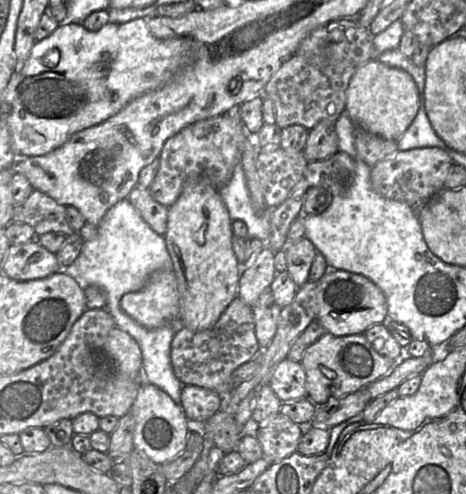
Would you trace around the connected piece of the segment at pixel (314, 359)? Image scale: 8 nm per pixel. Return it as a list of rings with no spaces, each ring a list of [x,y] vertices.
[[[325,333],[304,351],[301,365],[306,373],[306,389],[308,398],[316,405],[326,403],[329,399],[341,399],[354,393],[376,380],[386,376],[396,364],[395,361],[377,353],[364,334],[334,336]]]

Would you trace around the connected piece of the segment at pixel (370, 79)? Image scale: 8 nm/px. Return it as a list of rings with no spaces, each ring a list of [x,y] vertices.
[[[374,58],[355,69],[345,109],[354,125],[384,139],[398,141],[415,119],[419,104],[419,92],[412,76]]]

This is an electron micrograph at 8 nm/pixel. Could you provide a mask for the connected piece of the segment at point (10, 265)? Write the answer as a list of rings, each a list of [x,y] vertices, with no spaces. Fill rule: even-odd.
[[[32,240],[9,246],[2,273],[12,280],[29,281],[46,278],[60,269],[56,255]]]

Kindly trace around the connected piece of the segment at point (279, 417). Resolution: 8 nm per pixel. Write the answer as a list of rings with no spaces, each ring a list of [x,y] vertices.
[[[280,412],[264,422],[259,423],[256,426],[255,436],[261,445],[263,458],[271,465],[297,452],[305,427],[307,426],[301,426],[292,422],[287,416]]]

